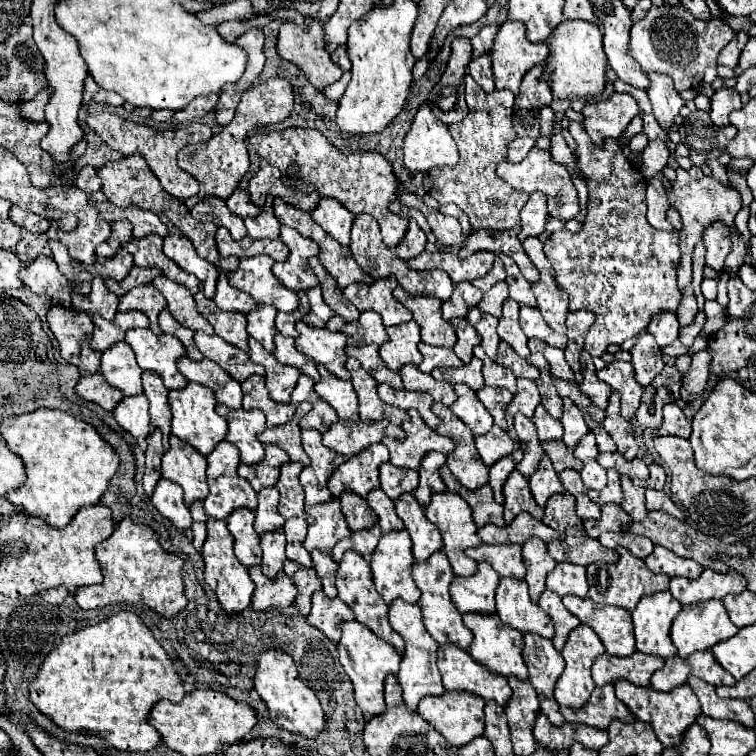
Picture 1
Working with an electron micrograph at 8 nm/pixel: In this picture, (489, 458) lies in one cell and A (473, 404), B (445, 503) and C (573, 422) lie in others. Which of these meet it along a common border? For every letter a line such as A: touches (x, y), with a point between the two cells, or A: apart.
A: touches (486, 432)
B: apart
C: apart

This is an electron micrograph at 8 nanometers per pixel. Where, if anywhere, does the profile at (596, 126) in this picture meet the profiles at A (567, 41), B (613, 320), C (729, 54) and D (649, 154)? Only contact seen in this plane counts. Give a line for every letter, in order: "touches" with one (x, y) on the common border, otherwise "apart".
A: touches (590, 97)
B: touches (593, 141)
C: apart
D: apart

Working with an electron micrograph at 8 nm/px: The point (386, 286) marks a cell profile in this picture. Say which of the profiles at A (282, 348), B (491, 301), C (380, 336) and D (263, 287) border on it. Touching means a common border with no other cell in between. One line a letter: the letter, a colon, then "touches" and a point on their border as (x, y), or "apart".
A: apart
B: apart
C: touches (378, 315)
D: apart

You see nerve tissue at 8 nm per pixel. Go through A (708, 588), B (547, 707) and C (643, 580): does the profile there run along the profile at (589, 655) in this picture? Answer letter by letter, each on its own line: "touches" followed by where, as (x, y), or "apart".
A: apart
B: touches (558, 678)
C: apart

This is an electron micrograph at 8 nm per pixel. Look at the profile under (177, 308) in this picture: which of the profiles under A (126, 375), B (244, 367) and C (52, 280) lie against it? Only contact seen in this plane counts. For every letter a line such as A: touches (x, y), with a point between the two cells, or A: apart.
A: apart
B: touches (204, 332)
C: apart

